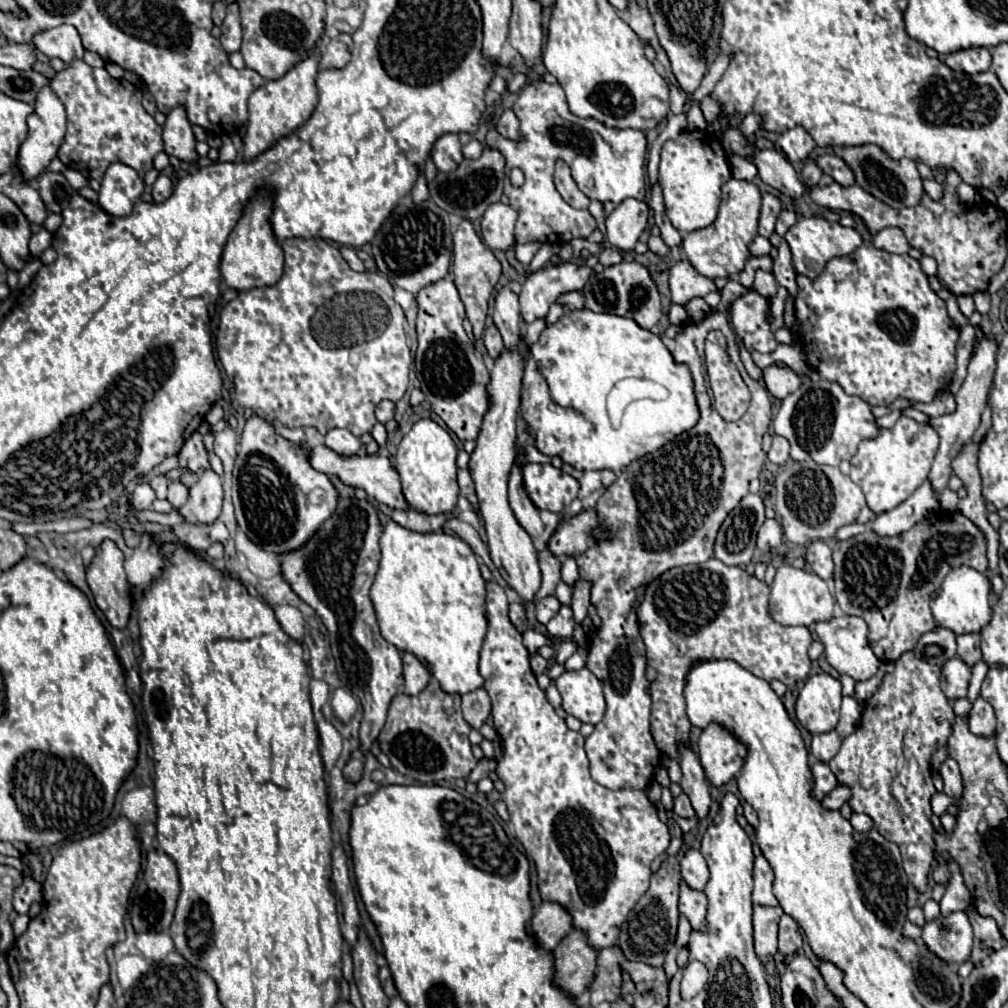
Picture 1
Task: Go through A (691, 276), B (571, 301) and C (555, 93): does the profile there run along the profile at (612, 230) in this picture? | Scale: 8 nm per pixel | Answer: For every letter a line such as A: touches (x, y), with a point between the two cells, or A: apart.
A: apart
B: apart
C: touches (632, 196)

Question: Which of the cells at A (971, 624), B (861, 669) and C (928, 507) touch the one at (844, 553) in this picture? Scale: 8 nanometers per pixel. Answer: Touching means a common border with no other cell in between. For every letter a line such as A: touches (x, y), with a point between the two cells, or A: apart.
A: touches (943, 582)
B: touches (867, 633)
C: touches (904, 530)

